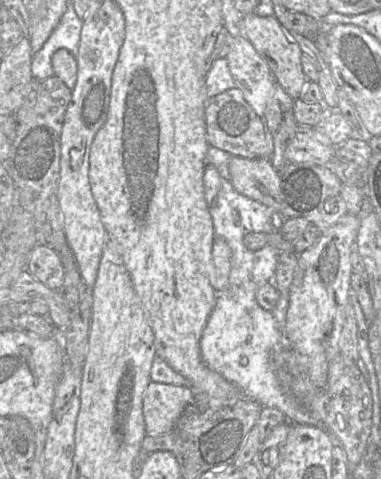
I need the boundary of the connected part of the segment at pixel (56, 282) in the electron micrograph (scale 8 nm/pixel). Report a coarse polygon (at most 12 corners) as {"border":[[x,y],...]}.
{"border":[[36,244],[26,270],[48,288],[60,290],[64,267],[48,245]]}

